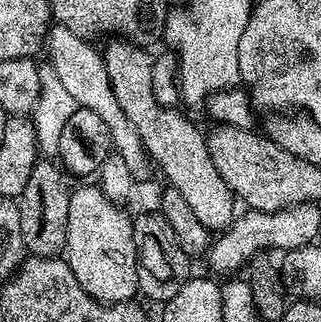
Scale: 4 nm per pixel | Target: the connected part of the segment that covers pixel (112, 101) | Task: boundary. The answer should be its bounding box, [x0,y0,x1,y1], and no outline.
[44,25,148,169]

